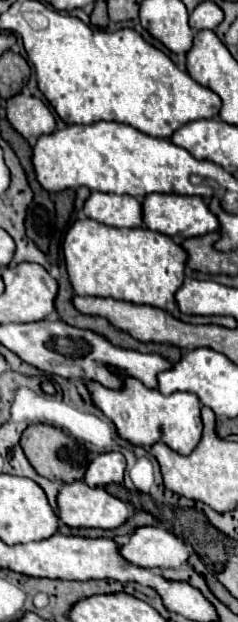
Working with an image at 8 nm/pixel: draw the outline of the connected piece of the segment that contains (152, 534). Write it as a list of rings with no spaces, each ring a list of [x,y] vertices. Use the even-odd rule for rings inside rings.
[[[160,525],[136,527],[128,535],[128,541],[118,547],[118,551],[128,563],[146,569],[178,567],[184,565],[188,559],[186,545]]]

